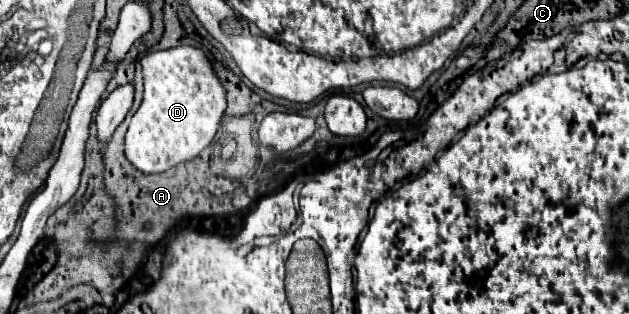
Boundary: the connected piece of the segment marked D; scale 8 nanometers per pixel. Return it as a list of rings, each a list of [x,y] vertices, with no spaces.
[[[179,45],[149,53],[141,59],[141,67],[143,101],[125,135],[125,157],[143,173],[161,173],[197,157],[213,141],[225,111],[225,89],[197,47]]]

